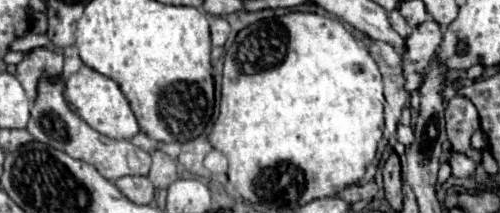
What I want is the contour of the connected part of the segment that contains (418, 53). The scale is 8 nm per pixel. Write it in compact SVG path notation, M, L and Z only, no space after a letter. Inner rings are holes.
M434 19L424 21L414 29L414 33L406 39L408 51L404 53L404 75L406 75L406 89L412 95L412 109L420 109L420 97L418 87L422 83L420 71L430 63L430 59L436 55L436 49L442 41L440 25Z

